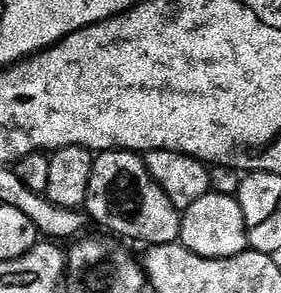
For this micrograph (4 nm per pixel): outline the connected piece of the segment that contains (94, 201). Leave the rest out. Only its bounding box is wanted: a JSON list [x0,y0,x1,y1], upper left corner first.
[83,149,180,246]

